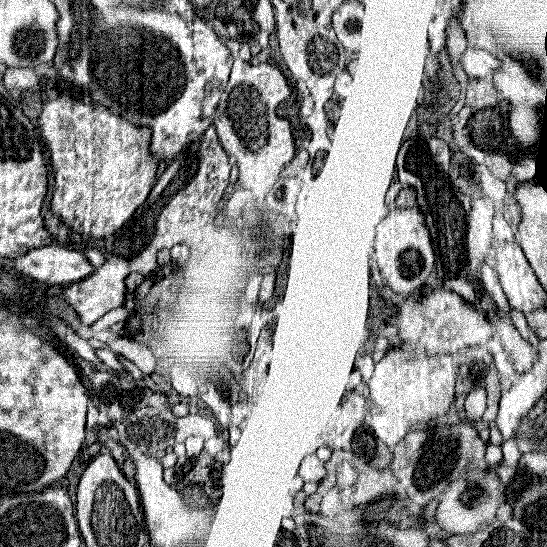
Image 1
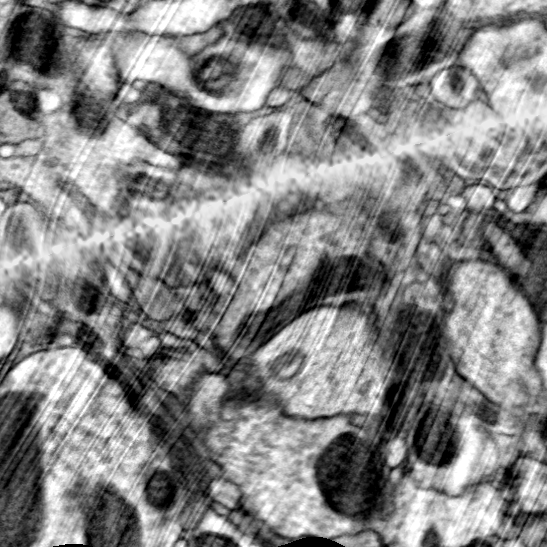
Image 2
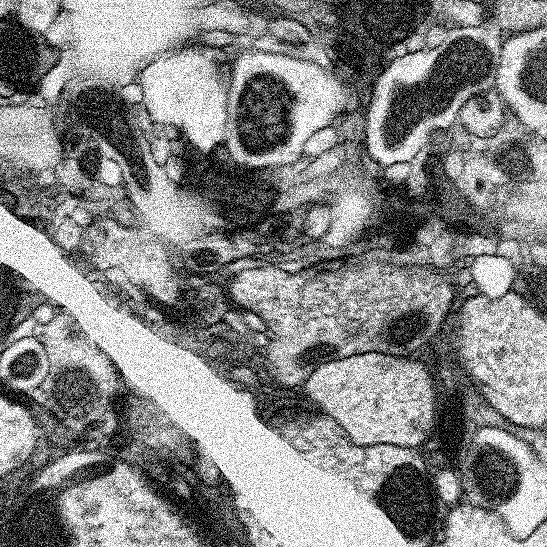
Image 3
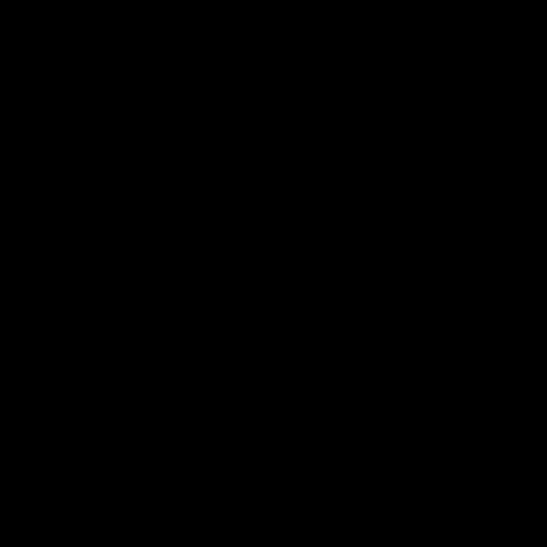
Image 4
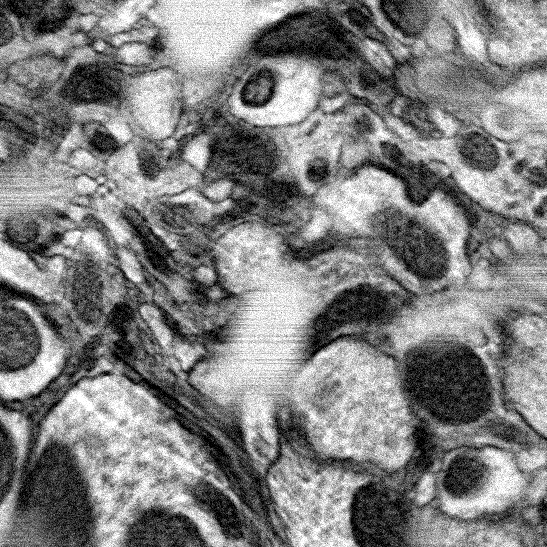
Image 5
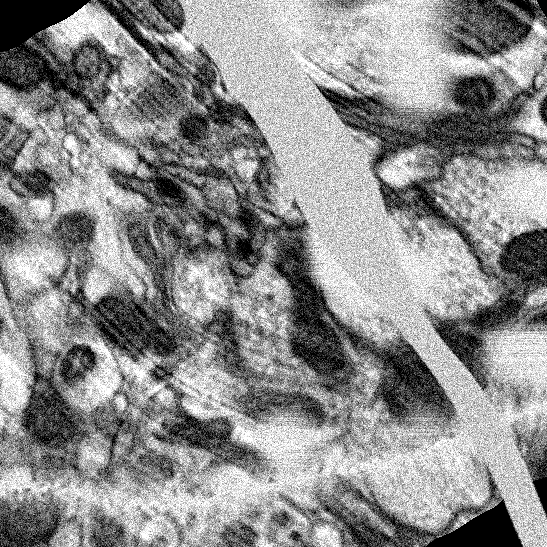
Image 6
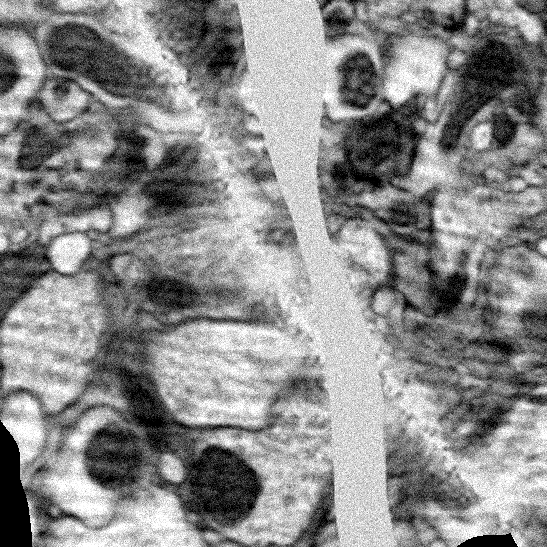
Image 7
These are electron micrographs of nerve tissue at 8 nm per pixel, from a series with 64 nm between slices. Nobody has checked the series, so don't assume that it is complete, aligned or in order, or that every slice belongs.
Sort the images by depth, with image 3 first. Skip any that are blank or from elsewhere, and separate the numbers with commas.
3, 7, 2, 6, 5, 1

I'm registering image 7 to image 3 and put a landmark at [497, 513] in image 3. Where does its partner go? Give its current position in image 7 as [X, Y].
[118, 497]

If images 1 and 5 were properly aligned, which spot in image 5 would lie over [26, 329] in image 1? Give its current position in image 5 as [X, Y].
[190, 435]

